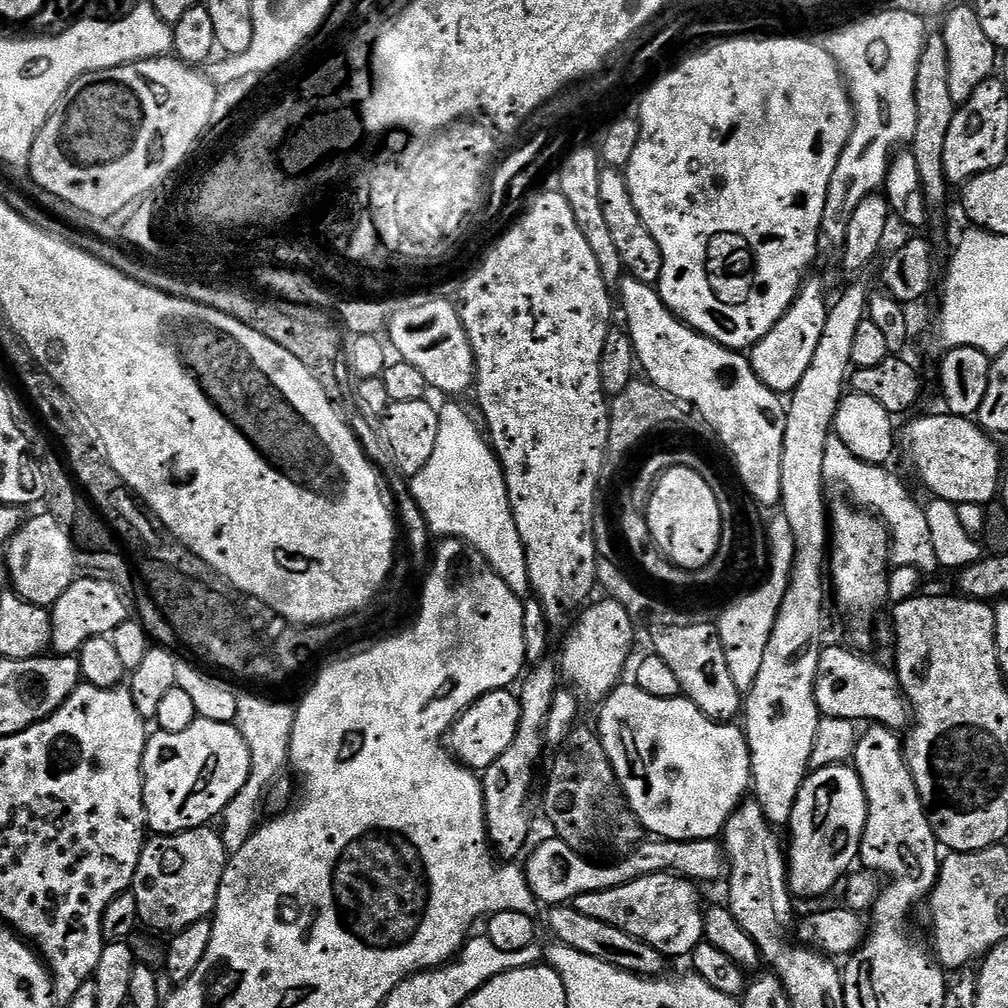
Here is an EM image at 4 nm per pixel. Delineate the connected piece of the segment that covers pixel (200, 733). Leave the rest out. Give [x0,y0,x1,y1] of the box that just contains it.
[144,718,250,836]

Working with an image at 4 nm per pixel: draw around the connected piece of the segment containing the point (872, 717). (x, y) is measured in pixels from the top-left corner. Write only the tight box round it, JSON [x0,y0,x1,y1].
[814,647,910,734]

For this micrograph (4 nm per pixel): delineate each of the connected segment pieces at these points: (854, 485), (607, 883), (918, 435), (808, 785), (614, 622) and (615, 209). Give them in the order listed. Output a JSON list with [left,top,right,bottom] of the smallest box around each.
[[822,438,940,574],[526,838,728,906],[902,416,1000,506],[786,764,867,897],[558,598,633,706],[598,167,662,285]]

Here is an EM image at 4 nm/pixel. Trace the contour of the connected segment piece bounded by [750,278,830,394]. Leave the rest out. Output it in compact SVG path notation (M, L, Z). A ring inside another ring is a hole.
M805 279L800 285L800 293L794 298L790 310L778 318L774 330L766 334L750 349L750 359L754 374L771 392L790 394L802 382L806 369L818 350L818 338L822 338L822 330L826 327L826 318L830 307L824 301L824 284L820 280Z

